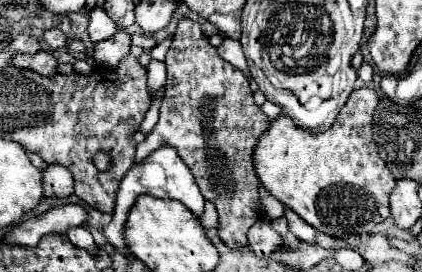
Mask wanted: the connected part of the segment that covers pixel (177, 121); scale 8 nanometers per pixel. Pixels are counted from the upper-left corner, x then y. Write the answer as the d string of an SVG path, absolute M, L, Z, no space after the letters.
M183 19L183 21L179 21L177 31L175 31L173 41L171 41L171 49L167 51L167 57L165 57L165 65L167 65L167 83L165 83L165 97L163 97L163 101L165 101L167 107L165 107L165 111L163 111L163 101L161 101L159 123L157 123L155 129L147 135L147 139L145 139L143 143L137 145L137 163L143 161L151 151L155 151L155 149L161 147L161 145L171 145L171 147L175 147L175 149L179 151L181 159L183 159L183 161L187 163L187 167L191 169L191 173L193 173L197 185L199 185L201 191L203 191L203 197L205 197L207 201L211 201L211 203L215 205L215 209L217 209L217 215L219 215L219 237L221 237L221 241L223 241L225 245L229 245L231 249L245 247L245 245L247 245L247 229L249 229L249 227L251 227L251 225L261 217L261 203L259 203L259 187L261 187L261 181L257 179L257 173L255 173L255 169L251 167L251 163L253 163L253 149L257 147L261 135L269 129L269 123L271 123L271 121L269 121L267 115L261 111L261 107L255 105L255 101L253 101L253 93L251 93L251 87L249 87L247 77L245 77L237 67L229 65L227 61L221 61L221 57L217 55L215 47L211 47L211 45L207 43L205 35L201 33L201 25L195 23L193 19Z

